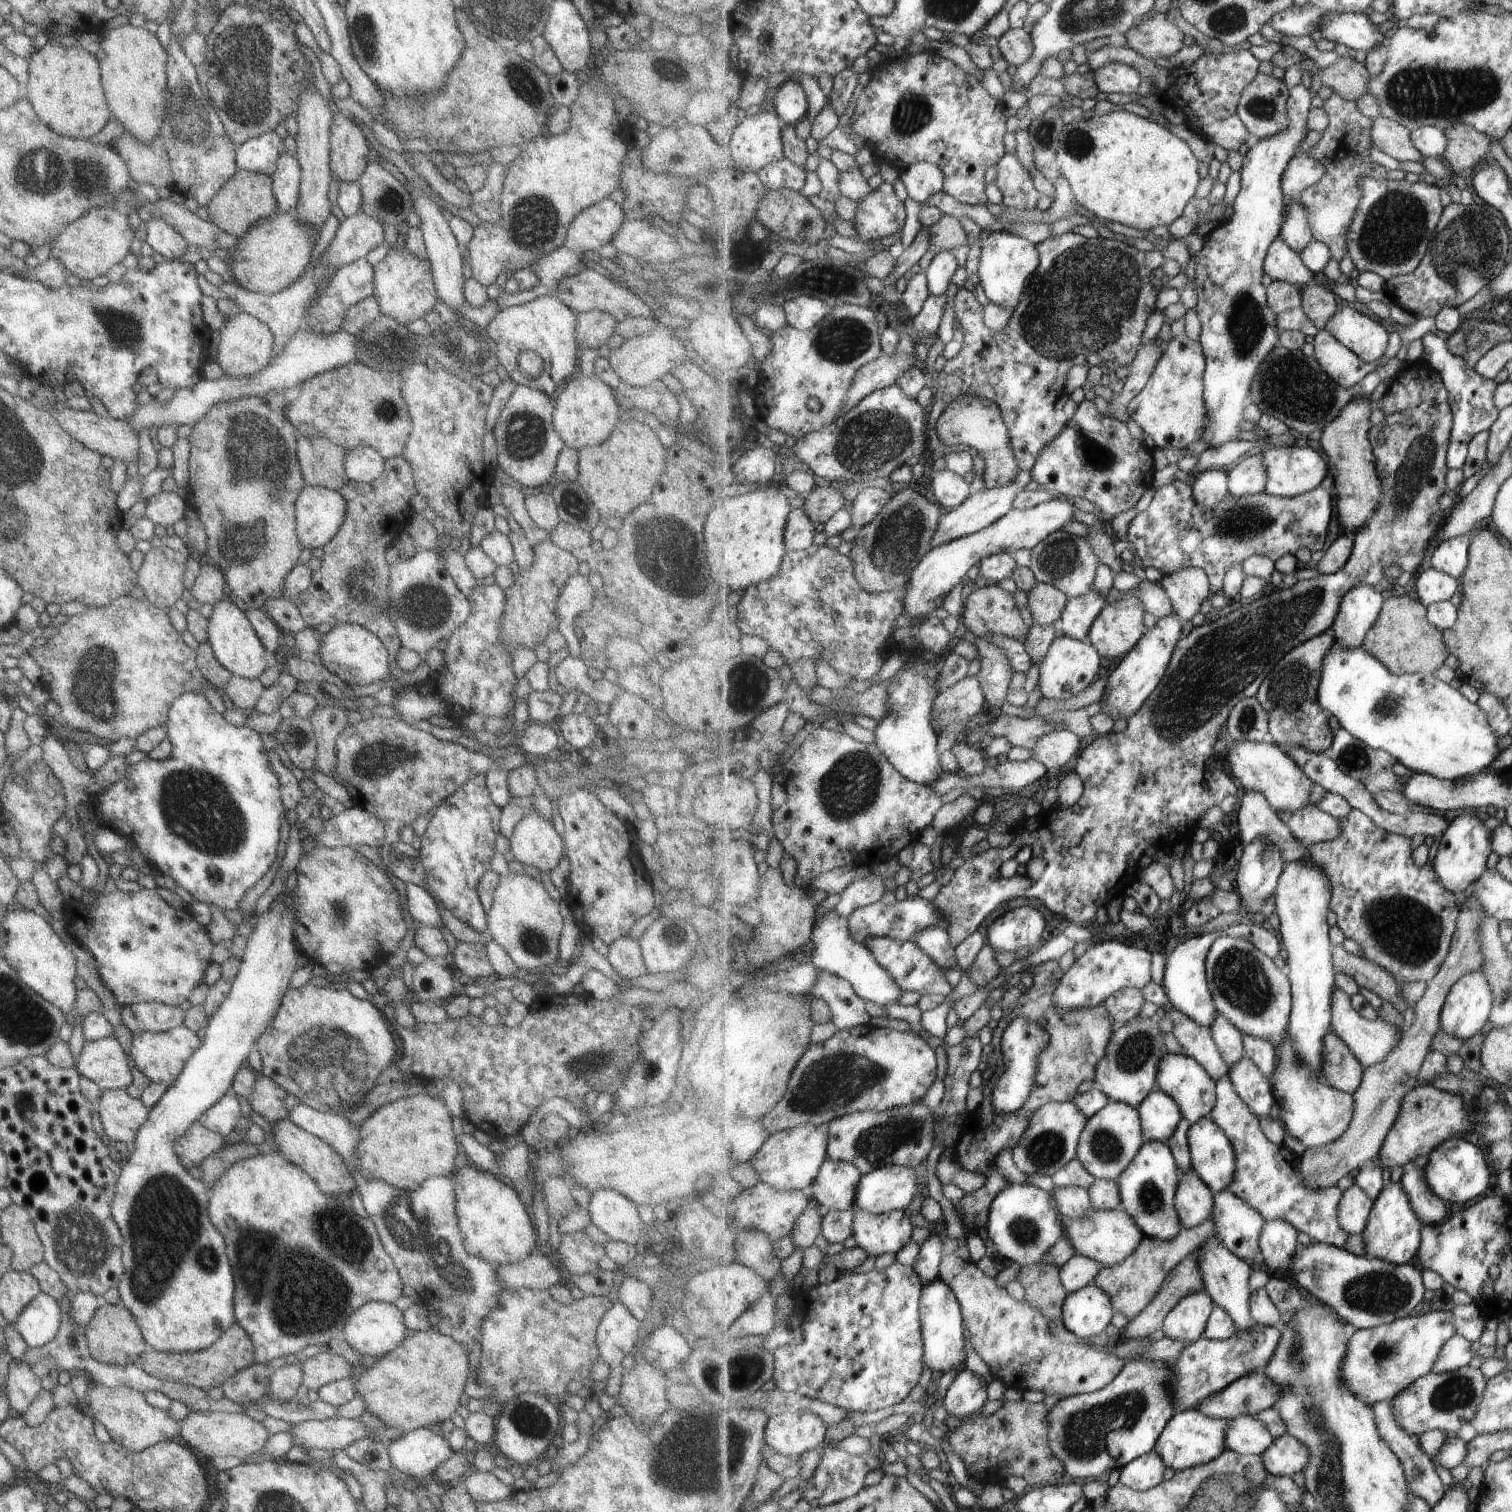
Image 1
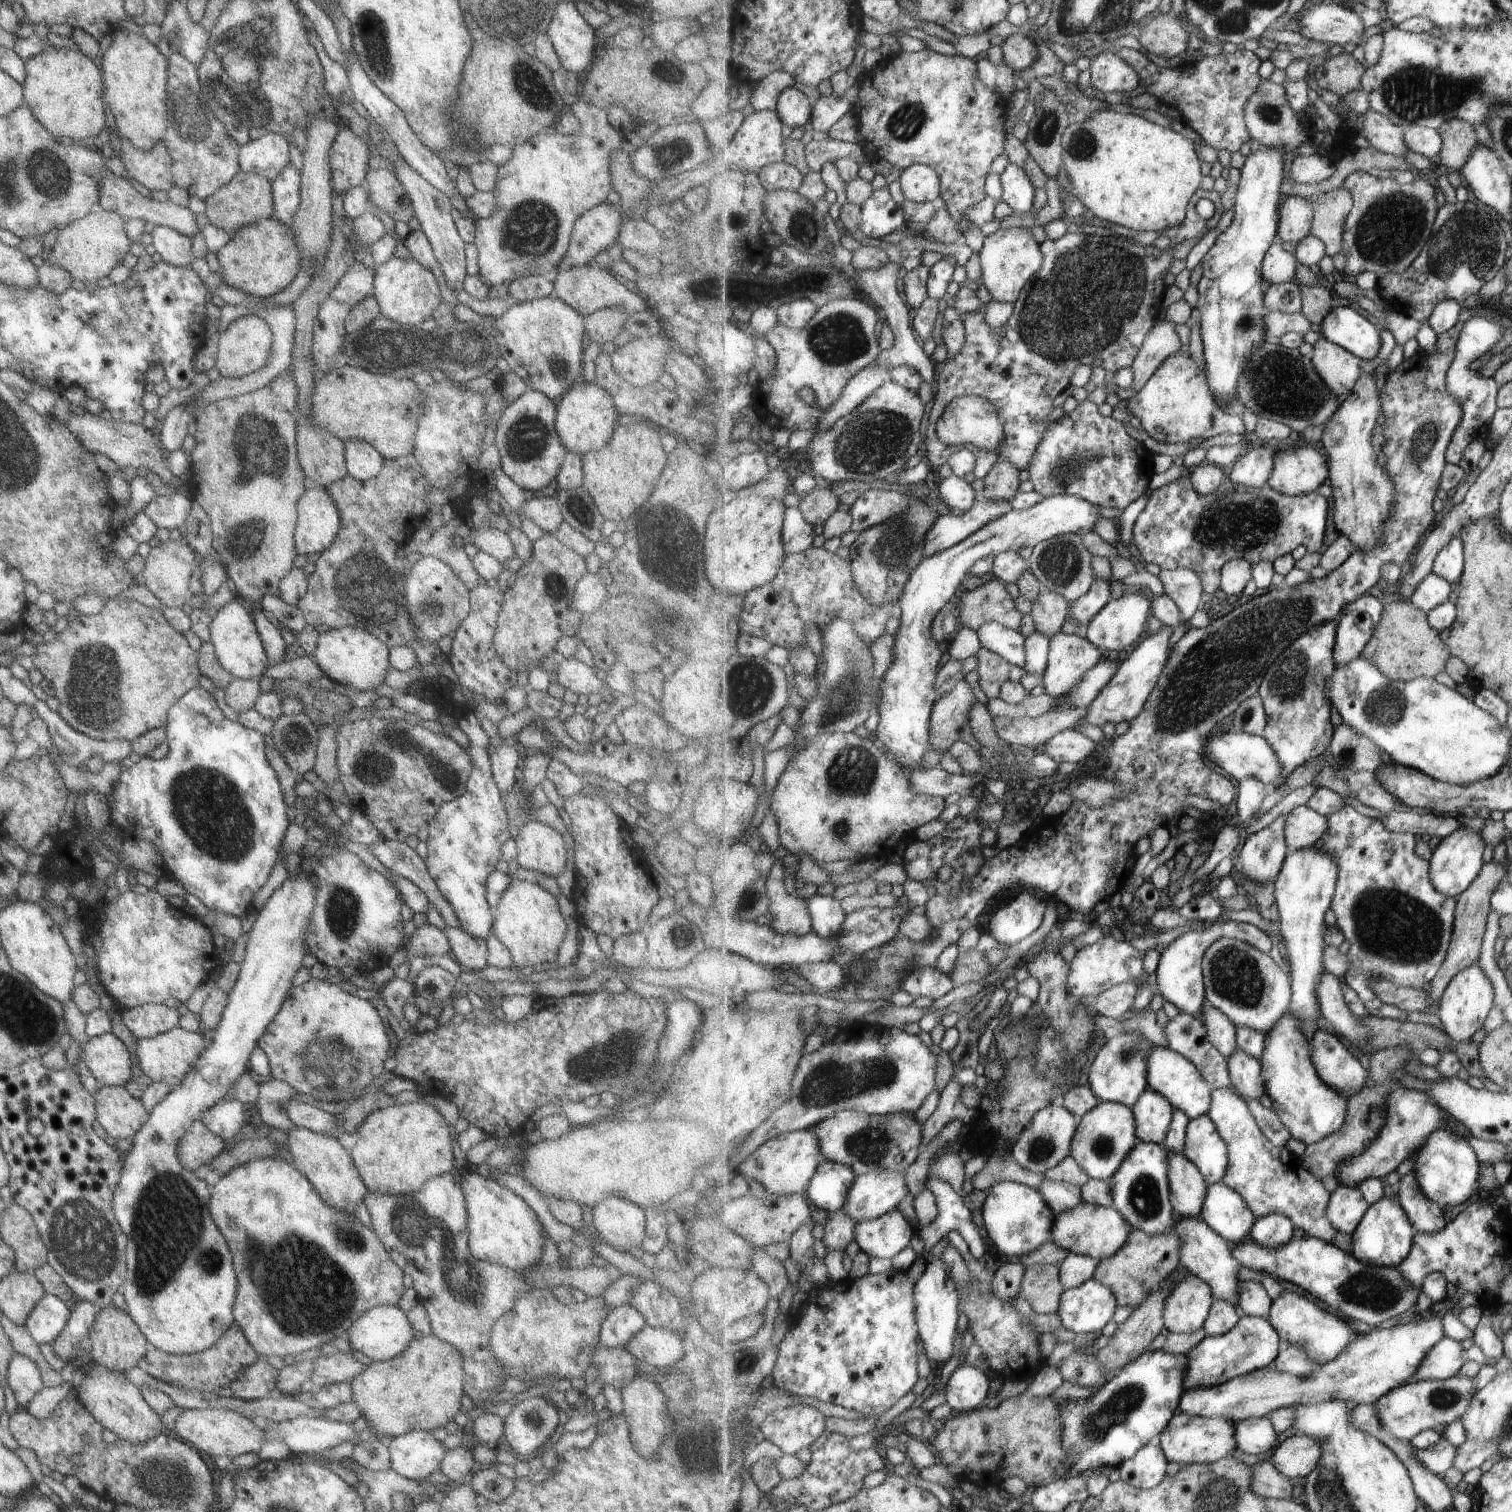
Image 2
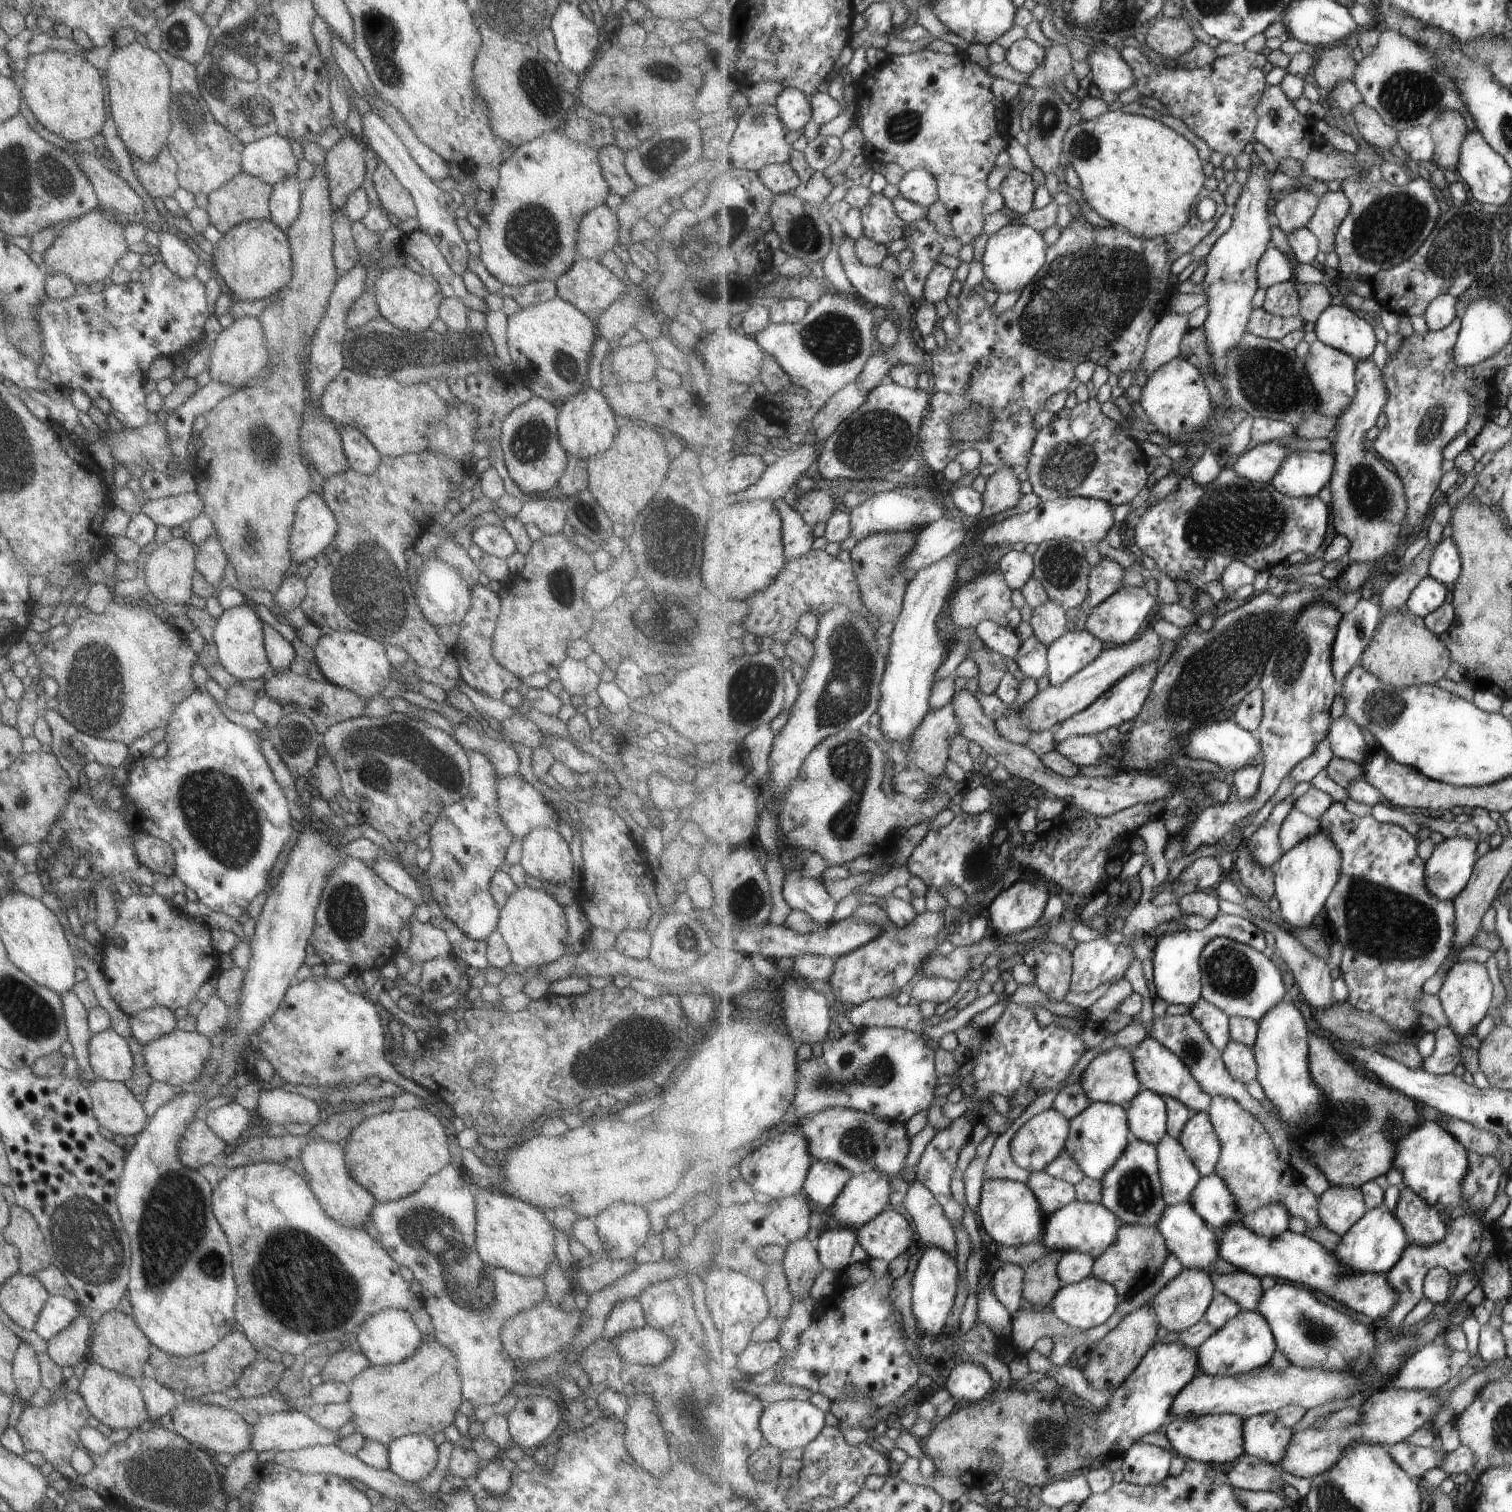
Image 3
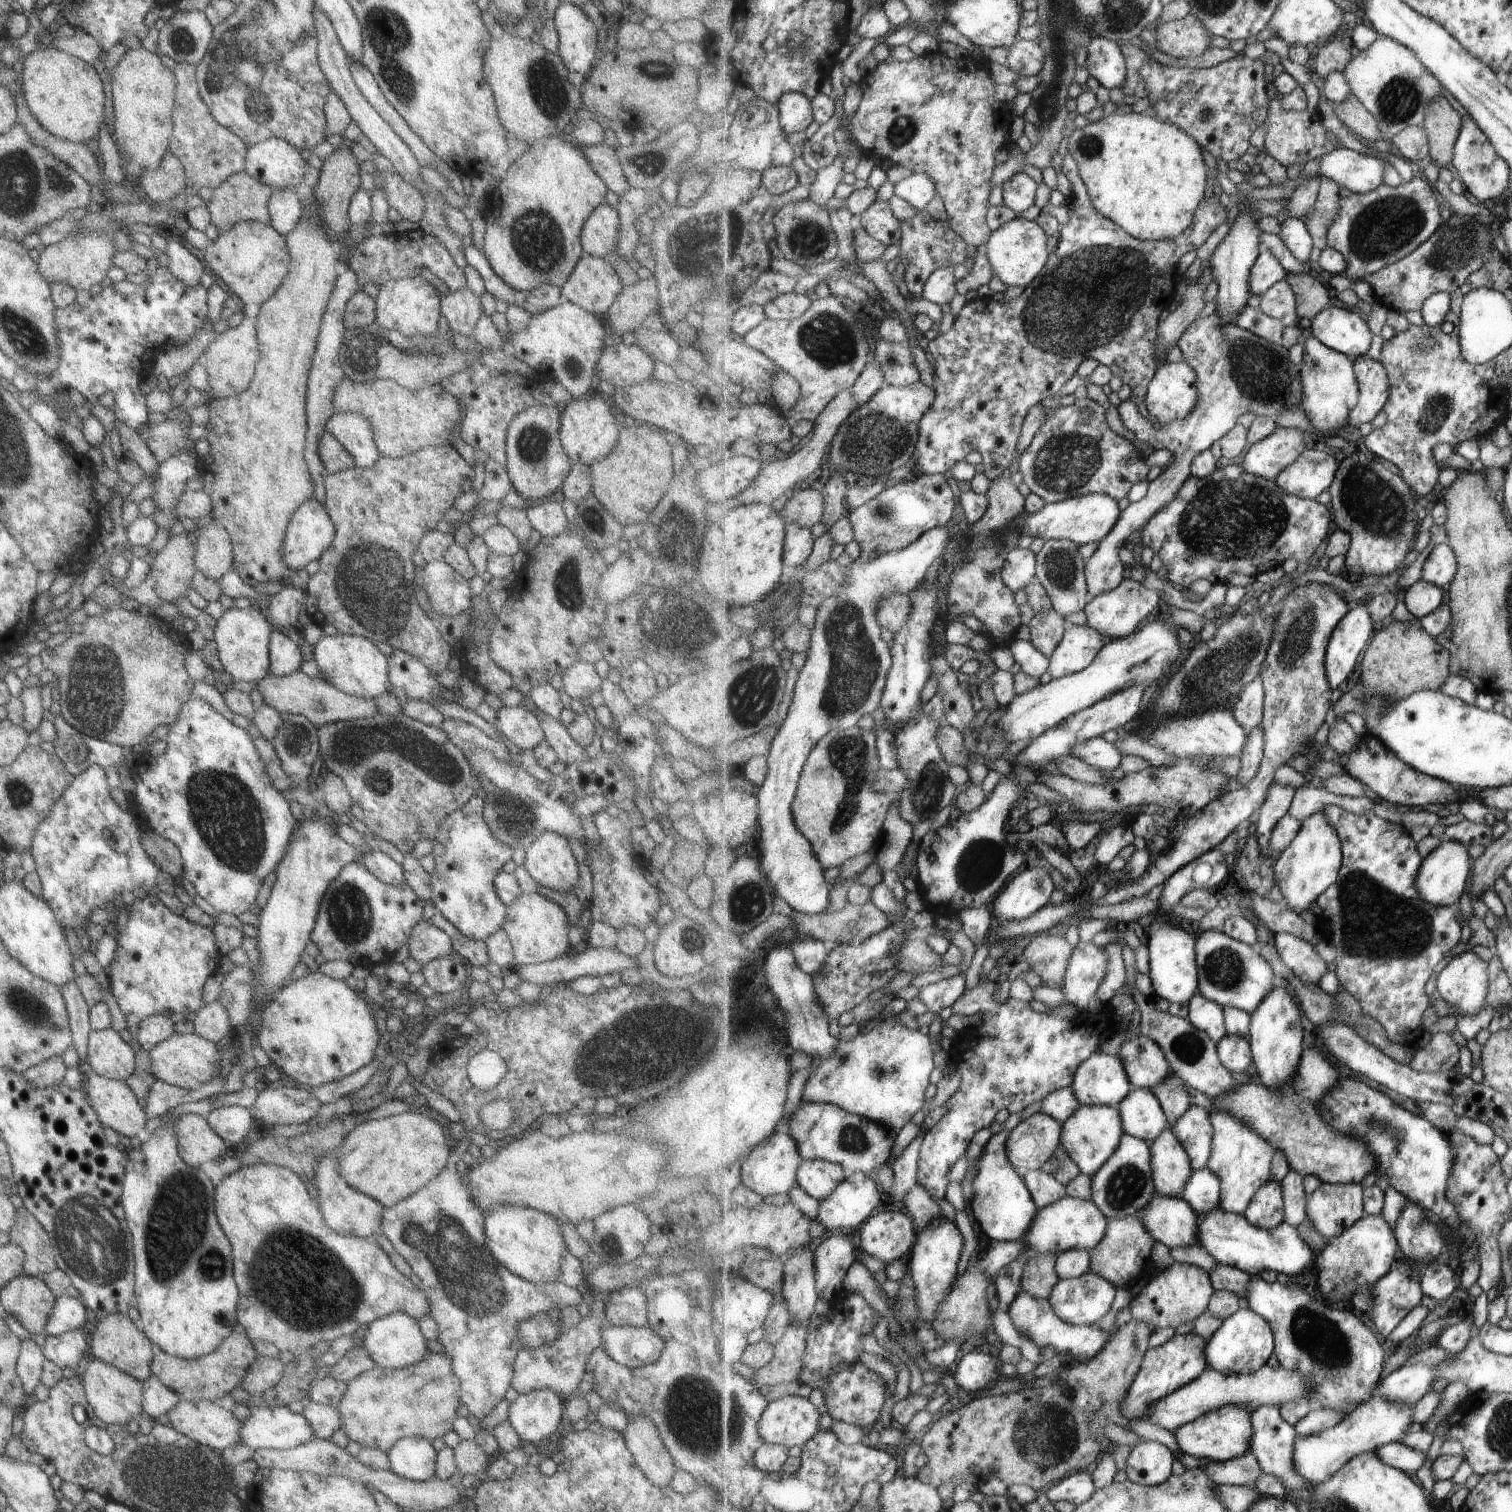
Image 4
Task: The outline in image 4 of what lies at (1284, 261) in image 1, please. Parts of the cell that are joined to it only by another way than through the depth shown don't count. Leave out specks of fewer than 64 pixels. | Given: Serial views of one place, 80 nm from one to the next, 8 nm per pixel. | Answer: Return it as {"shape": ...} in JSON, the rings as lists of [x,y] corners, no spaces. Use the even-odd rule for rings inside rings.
{"shape":[[[1269,250],[1261,253],[1252,268],[1252,294],[1265,294],[1277,281],[1282,281],[1287,273]]]}

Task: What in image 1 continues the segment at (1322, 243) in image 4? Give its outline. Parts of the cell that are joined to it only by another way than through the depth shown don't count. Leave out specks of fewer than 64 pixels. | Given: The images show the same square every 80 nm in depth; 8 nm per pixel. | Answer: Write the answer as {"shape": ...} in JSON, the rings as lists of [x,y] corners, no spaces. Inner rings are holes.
{"shape":[[[1333,92],[1324,102],[1323,108],[1328,115],[1329,125],[1322,132],[1319,142],[1307,154],[1320,160],[1327,170],[1317,184],[1302,192],[1299,201],[1309,211],[1314,238],[1327,244],[1332,258],[1338,262],[1348,256],[1348,234],[1362,199],[1360,178],[1369,175],[1379,180],[1386,179],[1389,170],[1373,162],[1369,156],[1369,148],[1373,147],[1374,120],[1365,116],[1355,101],[1345,100]]]}

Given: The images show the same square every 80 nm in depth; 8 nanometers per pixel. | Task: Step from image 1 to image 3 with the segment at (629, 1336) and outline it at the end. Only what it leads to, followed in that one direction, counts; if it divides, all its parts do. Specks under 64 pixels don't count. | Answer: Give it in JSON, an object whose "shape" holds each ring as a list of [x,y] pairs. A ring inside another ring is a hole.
{"shape":[[[625,1297],[610,1308],[605,1317],[600,1338],[608,1343],[612,1340],[612,1336],[620,1332],[638,1329],[645,1325],[644,1312],[636,1297]]]}

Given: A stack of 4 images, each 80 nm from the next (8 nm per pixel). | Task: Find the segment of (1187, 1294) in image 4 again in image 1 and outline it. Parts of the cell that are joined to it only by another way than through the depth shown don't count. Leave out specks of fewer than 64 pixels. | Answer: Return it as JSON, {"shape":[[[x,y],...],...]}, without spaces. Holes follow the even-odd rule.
{"shape":[[[1205,1289],[1189,1293],[1167,1315],[1162,1328],[1165,1336],[1194,1343],[1204,1335],[1215,1307],[1215,1301]]]}

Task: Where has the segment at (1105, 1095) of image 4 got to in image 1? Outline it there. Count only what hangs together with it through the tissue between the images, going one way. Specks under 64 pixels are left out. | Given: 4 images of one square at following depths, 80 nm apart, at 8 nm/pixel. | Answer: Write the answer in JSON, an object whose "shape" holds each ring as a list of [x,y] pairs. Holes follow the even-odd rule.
{"shape":[[[1155,1017],[1135,1018],[1122,1026],[1118,1026],[1111,1035],[1105,1056],[1098,1062],[1094,1085],[1112,1100],[1138,1106],[1157,1088],[1157,1071],[1169,1050],[1161,1036],[1161,1030]]]}

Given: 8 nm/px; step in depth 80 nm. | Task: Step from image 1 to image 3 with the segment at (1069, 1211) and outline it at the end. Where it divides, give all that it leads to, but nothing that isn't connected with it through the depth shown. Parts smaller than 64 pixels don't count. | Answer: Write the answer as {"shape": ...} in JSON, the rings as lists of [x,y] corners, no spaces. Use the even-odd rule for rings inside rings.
{"shape":[[[1047,1171],[1031,1173],[1026,1183],[1036,1193],[1045,1213],[1055,1212],[1077,1198],[1074,1185],[1051,1176]]]}

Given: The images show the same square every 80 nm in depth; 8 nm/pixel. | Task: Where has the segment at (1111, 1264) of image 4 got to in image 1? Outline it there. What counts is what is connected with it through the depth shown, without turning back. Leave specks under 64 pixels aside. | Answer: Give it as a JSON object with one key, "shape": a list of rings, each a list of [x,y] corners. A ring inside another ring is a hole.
{"shape":[[[1211,1218],[1193,1228],[1183,1226],[1180,1234],[1171,1240],[1162,1241],[1144,1234],[1141,1242],[1125,1260],[1104,1266],[1095,1277],[1095,1282],[1109,1293],[1115,1310],[1131,1320],[1152,1303],[1174,1268],[1184,1258],[1197,1252],[1198,1248],[1213,1235],[1217,1234]]]}

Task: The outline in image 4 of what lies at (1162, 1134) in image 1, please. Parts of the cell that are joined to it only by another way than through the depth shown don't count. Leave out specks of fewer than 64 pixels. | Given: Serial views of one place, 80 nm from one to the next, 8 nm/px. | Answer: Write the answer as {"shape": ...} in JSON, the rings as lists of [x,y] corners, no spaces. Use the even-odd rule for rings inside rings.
{"shape":[[[1135,1089],[1122,1100],[1119,1110],[1124,1132],[1150,1144],[1168,1129],[1169,1119],[1151,1089]]]}

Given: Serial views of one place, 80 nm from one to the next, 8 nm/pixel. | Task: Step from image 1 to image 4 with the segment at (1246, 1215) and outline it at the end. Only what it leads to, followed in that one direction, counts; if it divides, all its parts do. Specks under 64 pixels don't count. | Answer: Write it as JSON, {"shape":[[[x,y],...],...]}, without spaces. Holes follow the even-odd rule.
{"shape":[[[1209,1167],[1195,1169],[1185,1184],[1182,1197],[1201,1215],[1215,1212],[1221,1209],[1221,1179]]]}

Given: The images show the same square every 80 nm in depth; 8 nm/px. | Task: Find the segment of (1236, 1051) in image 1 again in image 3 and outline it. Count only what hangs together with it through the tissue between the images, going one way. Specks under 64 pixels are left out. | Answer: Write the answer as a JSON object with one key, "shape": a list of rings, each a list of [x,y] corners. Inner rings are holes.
{"shape":[[[1203,997],[1189,1008],[1189,1012],[1205,1030],[1211,1042],[1219,1050],[1225,1050],[1227,1044],[1233,1040],[1230,1031],[1230,1016],[1222,1008],[1215,1006]]]}

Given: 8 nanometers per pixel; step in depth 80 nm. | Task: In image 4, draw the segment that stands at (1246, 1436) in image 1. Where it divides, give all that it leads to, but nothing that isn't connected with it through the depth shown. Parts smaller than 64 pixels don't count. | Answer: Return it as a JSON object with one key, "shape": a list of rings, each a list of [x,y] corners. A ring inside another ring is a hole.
{"shape":[[[1263,1405],[1253,1411],[1252,1425],[1254,1437],[1249,1451],[1256,1456],[1265,1473],[1274,1475],[1282,1483],[1285,1497],[1289,1500],[1299,1500],[1301,1490],[1306,1488],[1305,1483],[1310,1482],[1297,1470],[1294,1461],[1295,1441],[1298,1435],[1296,1428],[1283,1418],[1282,1407],[1279,1405]]]}

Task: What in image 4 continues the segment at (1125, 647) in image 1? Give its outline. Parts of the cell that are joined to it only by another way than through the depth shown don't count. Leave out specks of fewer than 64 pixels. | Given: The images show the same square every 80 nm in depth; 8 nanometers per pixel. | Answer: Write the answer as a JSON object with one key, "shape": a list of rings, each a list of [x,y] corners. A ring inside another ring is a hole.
{"shape":[[[1129,578],[1112,591],[1092,596],[1083,611],[1091,628],[1097,629],[1102,635],[1111,636],[1112,639],[1124,639],[1140,630],[1145,616],[1149,616],[1159,606],[1161,597],[1161,591],[1151,590]]]}

